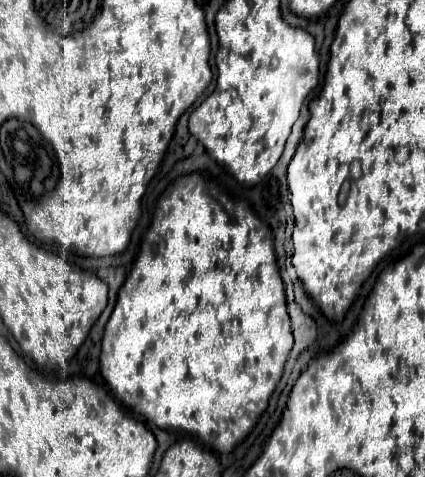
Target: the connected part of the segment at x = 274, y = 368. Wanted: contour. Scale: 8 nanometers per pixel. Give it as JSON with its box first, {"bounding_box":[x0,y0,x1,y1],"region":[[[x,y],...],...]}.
{"bounding_box":[100,174,292,454],"region":[[[188,174],[178,178],[158,200],[152,224],[146,232],[146,238],[142,242],[142,254],[130,272],[126,284],[118,292],[116,308],[104,328],[102,336],[102,352],[100,352],[100,372],[110,386],[112,394],[132,412],[144,416],[148,422],[154,422],[162,430],[186,430],[194,436],[198,436],[208,448],[220,454],[232,452],[254,428],[260,412],[266,410],[268,400],[278,386],[282,378],[282,370],[288,358],[288,352],[292,350],[292,328],[286,308],[286,296],[284,296],[284,284],[280,278],[280,270],[276,264],[274,244],[272,244],[272,232],[270,228],[254,216],[254,212],[248,208],[246,202],[228,198],[222,194],[216,184],[212,184],[204,174]]]}

